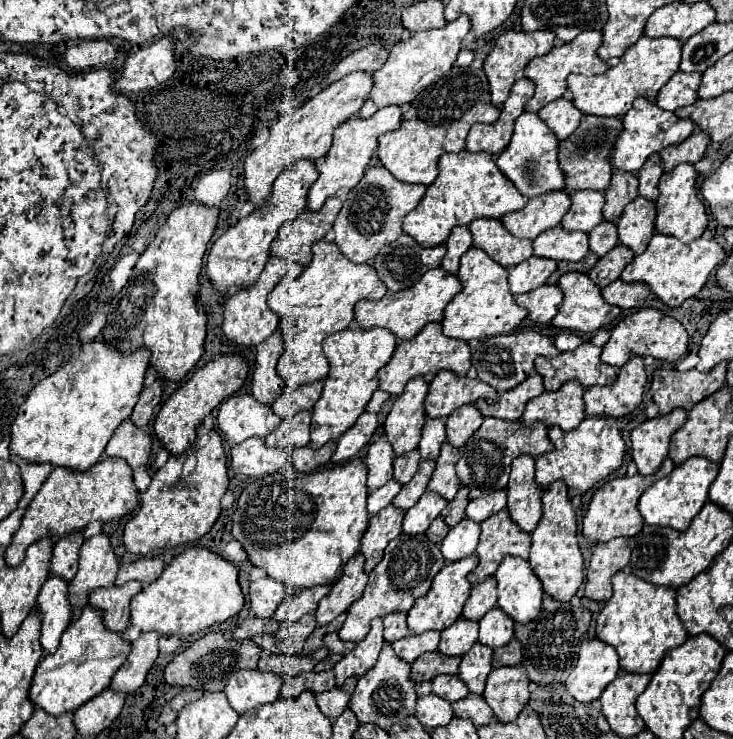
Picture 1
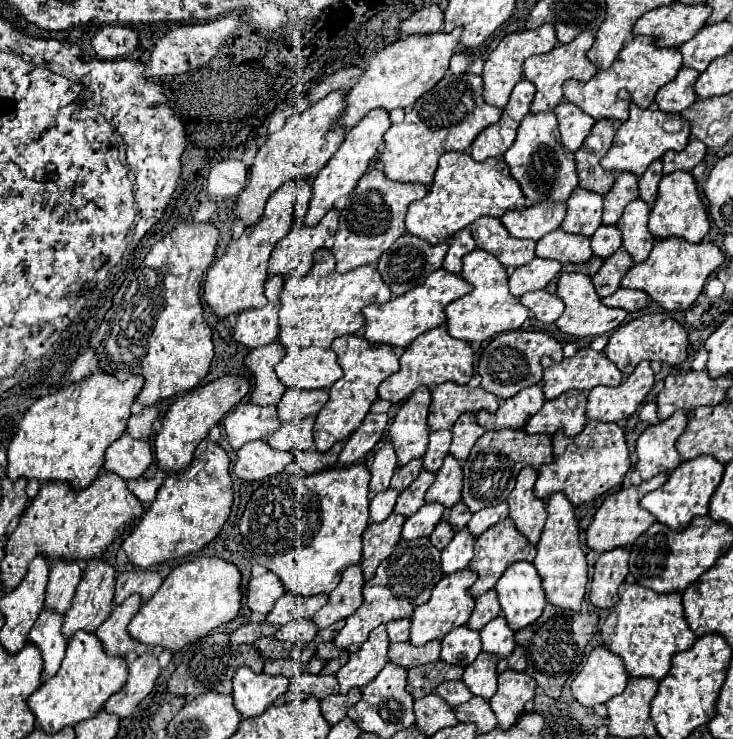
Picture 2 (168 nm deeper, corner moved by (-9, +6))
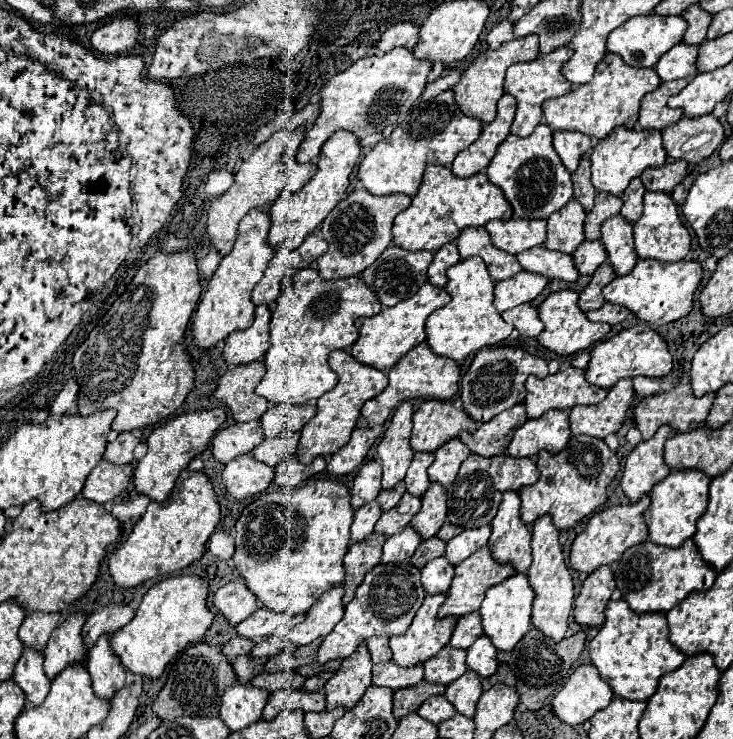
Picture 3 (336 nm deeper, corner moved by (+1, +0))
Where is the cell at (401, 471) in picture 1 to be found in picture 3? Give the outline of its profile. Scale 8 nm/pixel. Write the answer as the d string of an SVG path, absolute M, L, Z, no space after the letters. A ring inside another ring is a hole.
M400 480L394 488L390 488L390 490L380 490L380 494L378 494L378 498L376 498L376 502L382 506L382 510L386 512L386 510L390 510L390 508L394 508L396 504L398 504L398 500L400 500L400 496L406 492L406 486L404 486L404 482Z

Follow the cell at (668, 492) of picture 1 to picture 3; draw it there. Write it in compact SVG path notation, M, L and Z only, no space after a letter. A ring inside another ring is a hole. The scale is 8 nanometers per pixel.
M676 470L660 480L650 492L652 504L642 514L650 540L670 548L678 548L684 540L688 540L696 532L696 520L708 506L708 484L710 478L702 470Z

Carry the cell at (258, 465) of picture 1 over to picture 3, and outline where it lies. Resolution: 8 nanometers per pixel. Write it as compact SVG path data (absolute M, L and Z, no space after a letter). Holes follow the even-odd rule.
M236 456L222 470L226 490L236 498L248 498L256 492L264 492L274 478L274 468L258 462L254 456Z

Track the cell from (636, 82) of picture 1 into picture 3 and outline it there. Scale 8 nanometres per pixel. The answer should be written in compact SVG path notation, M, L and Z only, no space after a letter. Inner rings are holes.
M608 52L596 66L592 82L572 88L566 96L550 98L544 102L544 120L552 130L578 130L588 136L606 138L616 126L634 128L638 122L640 100L644 94L654 92L660 84L660 76L654 68L634 68L628 66L622 56Z

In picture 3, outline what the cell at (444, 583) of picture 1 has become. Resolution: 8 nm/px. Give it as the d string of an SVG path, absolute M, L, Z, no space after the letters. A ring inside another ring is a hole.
M434 594L434 596L428 596L422 604L422 608L416 612L412 624L408 626L408 630L400 636L392 636L390 638L390 648L392 648L392 660L396 664L402 664L402 666L412 666L412 664L418 664L418 662L424 662L428 658L432 658L434 654L438 654L448 642L450 642L450 636L456 628L456 622L458 618L454 616L446 616L446 618L438 618L438 608L444 604L446 600L446 594Z

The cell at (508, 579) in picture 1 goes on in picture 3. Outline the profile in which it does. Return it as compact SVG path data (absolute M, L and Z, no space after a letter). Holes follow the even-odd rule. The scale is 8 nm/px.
M514 574L514 576L506 578L504 582L500 582L498 586L492 586L486 592L486 598L480 606L482 626L484 626L484 634L490 636L492 644L498 650L512 650L518 644L518 640L530 630L530 626L532 626L532 600L534 600L534 592L528 584L526 574Z

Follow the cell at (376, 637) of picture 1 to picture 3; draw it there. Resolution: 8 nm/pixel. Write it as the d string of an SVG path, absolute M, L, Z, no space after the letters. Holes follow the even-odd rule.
M362 642L356 652L344 658L340 670L326 682L326 710L334 710L336 706L352 708L366 688L372 684L372 658Z

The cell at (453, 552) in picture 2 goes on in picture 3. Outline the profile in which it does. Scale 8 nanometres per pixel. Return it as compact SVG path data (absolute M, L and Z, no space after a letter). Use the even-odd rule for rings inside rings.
M446 556L434 558L422 568L420 578L422 578L422 586L426 588L426 594L448 592L454 578L454 566L448 562Z

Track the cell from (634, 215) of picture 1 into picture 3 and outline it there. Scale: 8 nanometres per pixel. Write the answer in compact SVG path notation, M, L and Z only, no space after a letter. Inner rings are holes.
M616 214L602 224L602 244L606 246L608 262L618 276L628 274L636 266L638 254L634 250L632 224L622 214Z

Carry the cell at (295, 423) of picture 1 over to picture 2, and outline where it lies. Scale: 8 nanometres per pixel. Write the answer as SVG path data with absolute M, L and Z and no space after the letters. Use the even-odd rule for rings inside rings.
M308 416L304 420L296 420L296 422L286 422L266 442L274 450L288 450L288 452L312 450L314 448L312 426L314 426L314 418L312 416Z

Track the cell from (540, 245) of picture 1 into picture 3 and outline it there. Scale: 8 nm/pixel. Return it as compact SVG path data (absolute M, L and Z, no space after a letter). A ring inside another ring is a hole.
M536 246L536 248L530 248L526 252L520 252L516 258L524 270L544 274L548 278L560 278L566 282L576 282L580 276L570 254L552 252L544 246Z

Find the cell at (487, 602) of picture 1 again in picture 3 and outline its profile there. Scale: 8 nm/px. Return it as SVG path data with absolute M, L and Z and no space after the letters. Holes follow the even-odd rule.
M470 612L462 618L458 618L458 624L456 624L456 630L450 638L450 644L466 650L480 634L482 634L482 618L478 612Z

